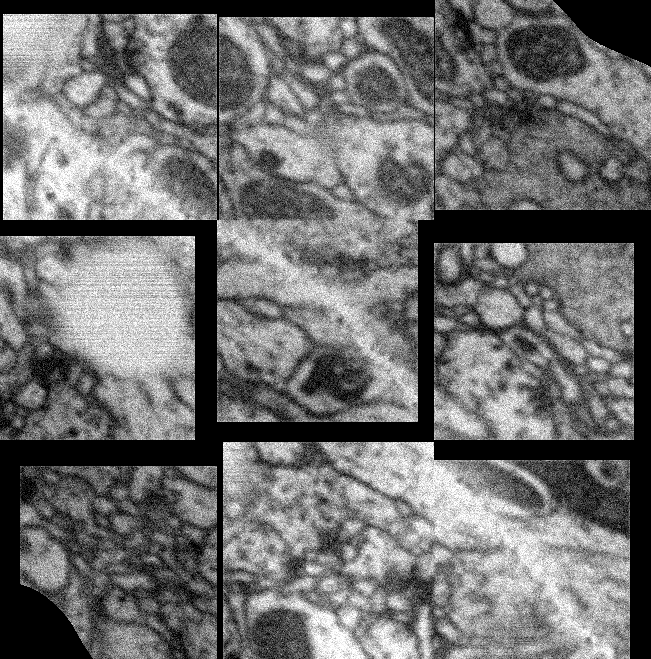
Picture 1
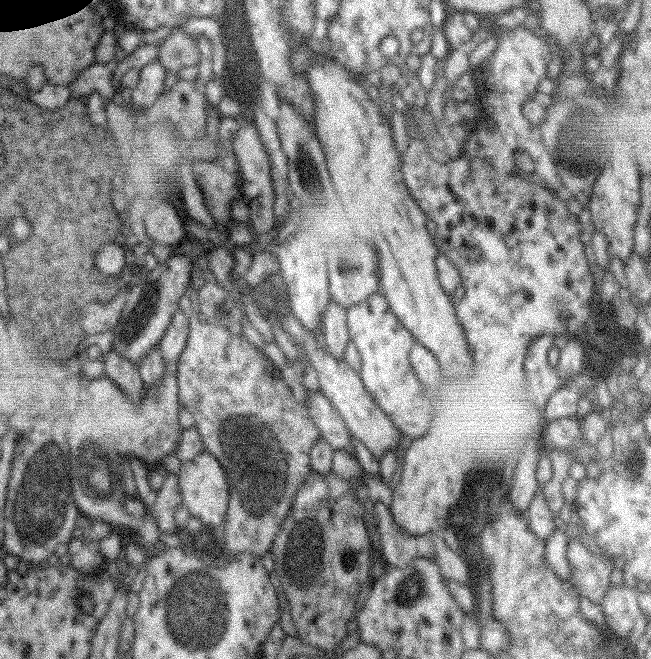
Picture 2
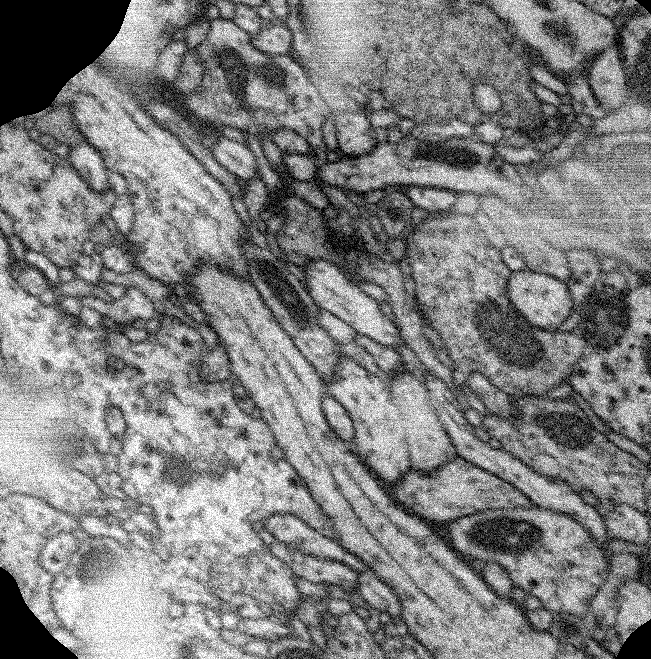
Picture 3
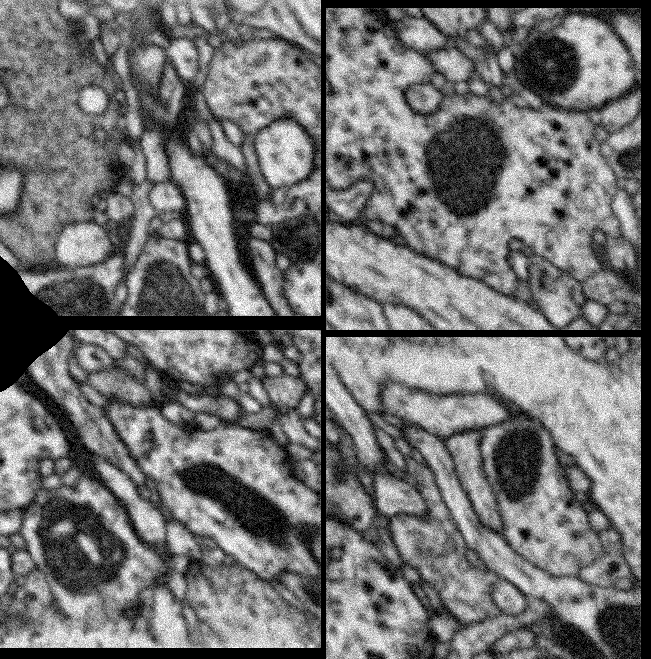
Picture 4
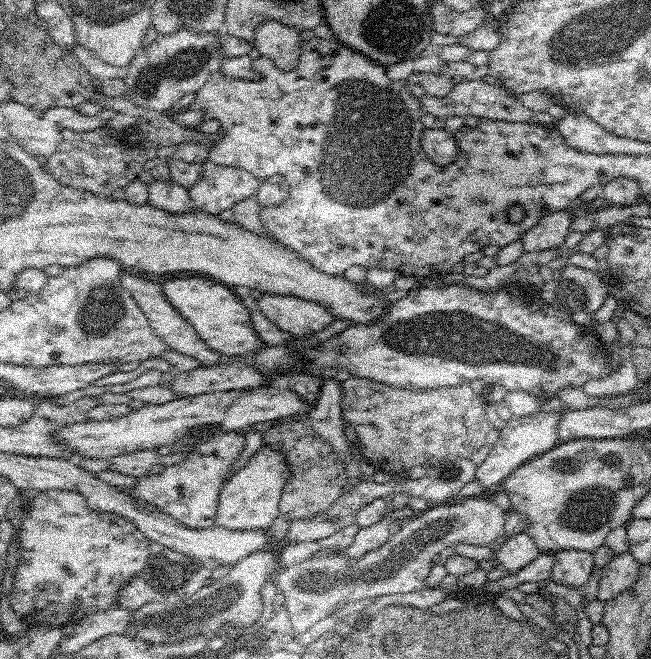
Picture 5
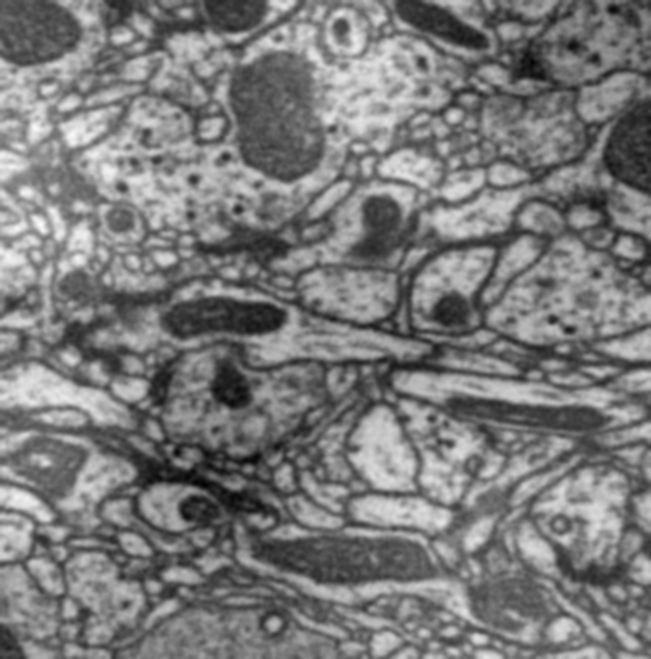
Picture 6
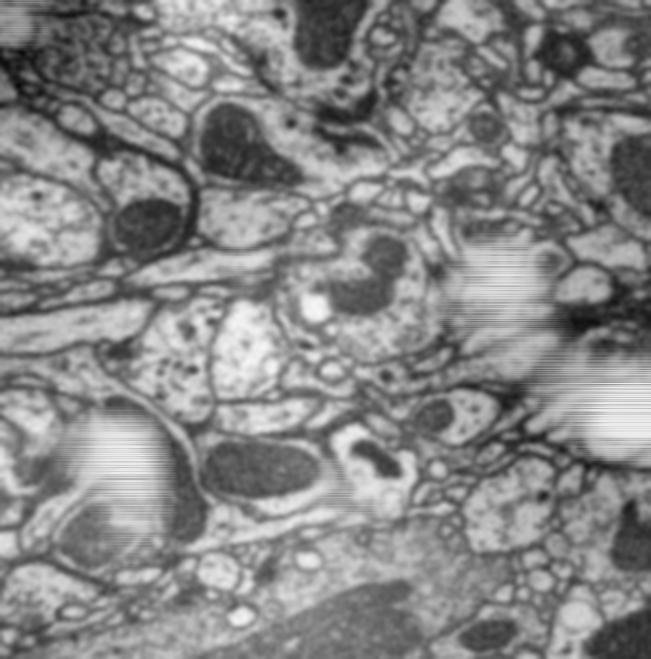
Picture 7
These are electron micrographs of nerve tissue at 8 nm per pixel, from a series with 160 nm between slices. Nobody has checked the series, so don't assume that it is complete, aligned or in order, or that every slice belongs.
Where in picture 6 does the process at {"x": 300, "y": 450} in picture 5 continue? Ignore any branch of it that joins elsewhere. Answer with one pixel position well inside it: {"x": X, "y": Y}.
{"x": 331, "y": 442}

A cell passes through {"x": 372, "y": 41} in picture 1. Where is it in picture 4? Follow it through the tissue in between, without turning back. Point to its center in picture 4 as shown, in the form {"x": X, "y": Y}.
{"x": 163, "y": 309}

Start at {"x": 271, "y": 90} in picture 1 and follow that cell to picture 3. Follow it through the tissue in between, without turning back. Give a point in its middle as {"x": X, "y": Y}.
{"x": 539, "y": 255}

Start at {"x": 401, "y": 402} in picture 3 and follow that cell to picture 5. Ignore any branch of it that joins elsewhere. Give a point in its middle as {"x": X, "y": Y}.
{"x": 172, "y": 330}

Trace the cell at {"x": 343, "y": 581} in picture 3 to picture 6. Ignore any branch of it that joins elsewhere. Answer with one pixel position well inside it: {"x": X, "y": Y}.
{"x": 414, "y": 165}

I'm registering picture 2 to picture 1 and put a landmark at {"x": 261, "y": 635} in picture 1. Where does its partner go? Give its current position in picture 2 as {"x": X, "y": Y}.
{"x": 596, "y": 166}

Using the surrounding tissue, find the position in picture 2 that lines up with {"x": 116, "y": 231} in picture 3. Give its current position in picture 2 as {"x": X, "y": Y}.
{"x": 370, "y": 76}

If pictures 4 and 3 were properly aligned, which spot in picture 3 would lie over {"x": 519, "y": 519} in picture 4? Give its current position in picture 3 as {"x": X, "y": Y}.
{"x": 547, "y": 533}

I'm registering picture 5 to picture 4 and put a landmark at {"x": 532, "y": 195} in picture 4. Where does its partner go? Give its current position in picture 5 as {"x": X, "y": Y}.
{"x": 299, "y": 131}

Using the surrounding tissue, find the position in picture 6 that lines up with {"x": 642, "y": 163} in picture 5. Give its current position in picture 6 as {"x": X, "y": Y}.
{"x": 1, "y": 154}

